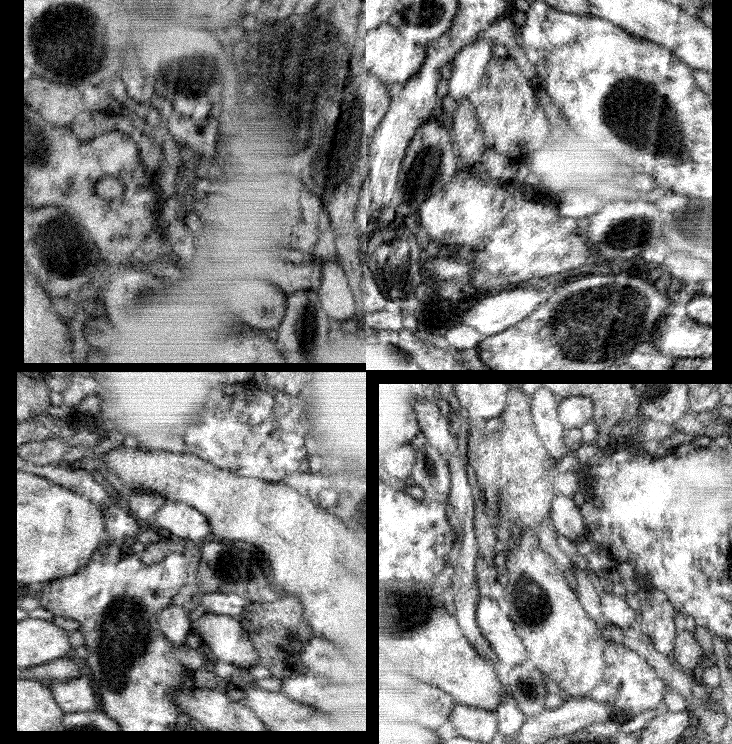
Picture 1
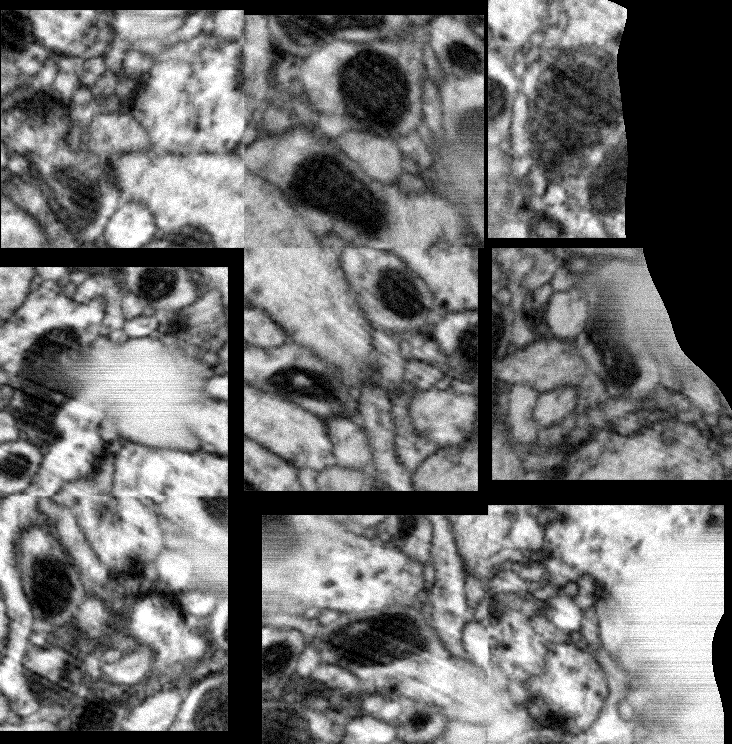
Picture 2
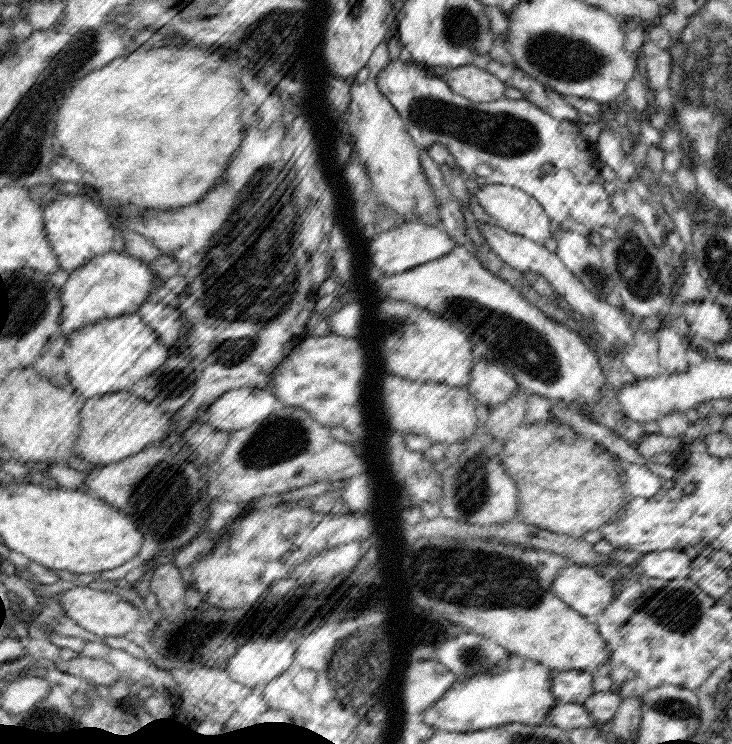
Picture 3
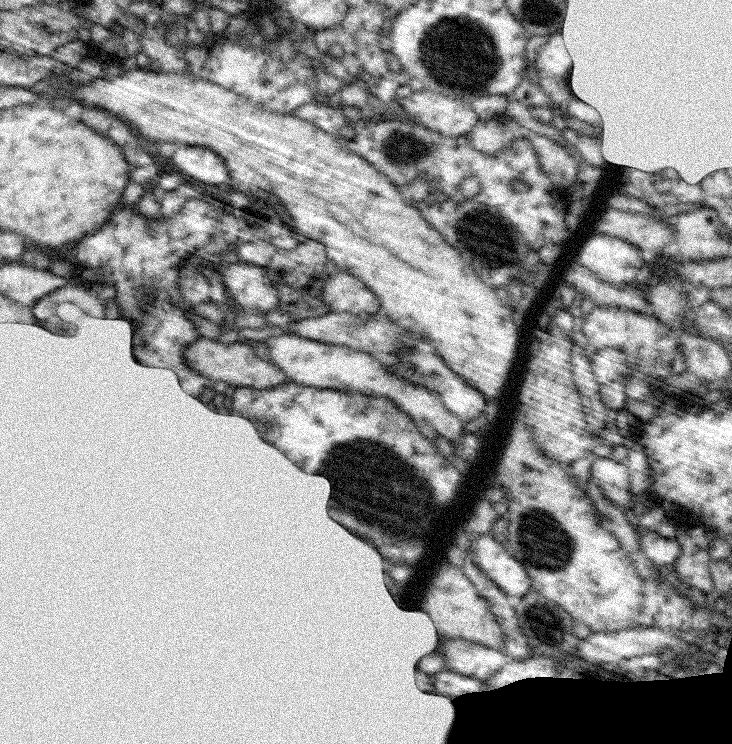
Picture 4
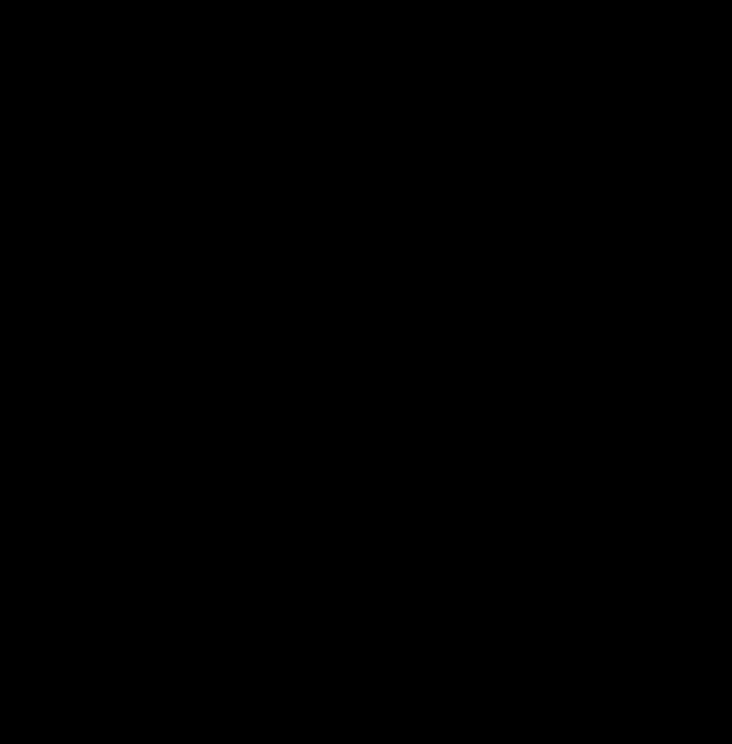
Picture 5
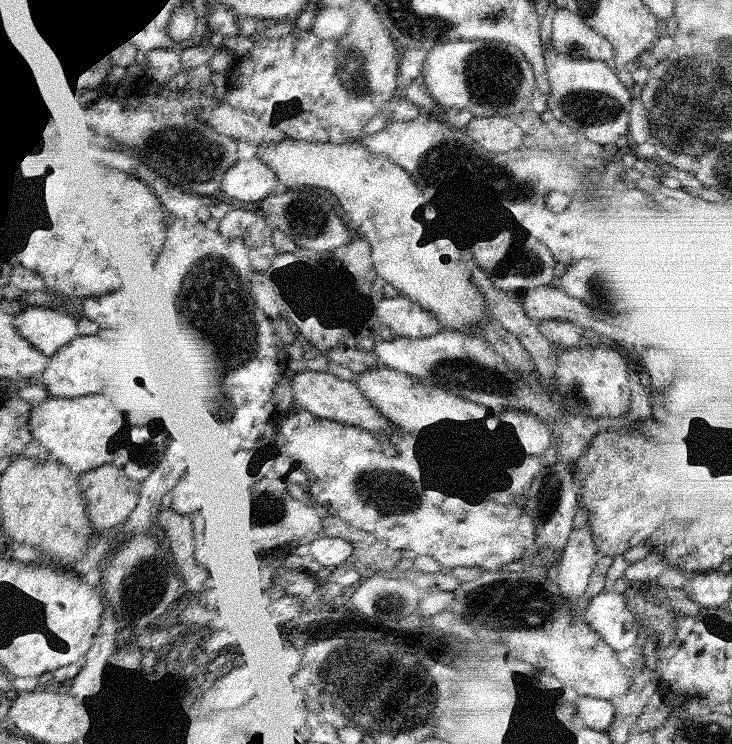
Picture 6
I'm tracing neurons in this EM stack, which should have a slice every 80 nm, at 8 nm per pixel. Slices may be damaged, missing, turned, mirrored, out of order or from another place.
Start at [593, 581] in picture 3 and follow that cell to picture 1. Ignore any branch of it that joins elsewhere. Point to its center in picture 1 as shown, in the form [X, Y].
[499, 631]

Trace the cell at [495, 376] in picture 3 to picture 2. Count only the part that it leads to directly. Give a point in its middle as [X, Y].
[352, 450]

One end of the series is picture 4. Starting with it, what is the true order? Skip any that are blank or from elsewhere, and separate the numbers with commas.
4, 1, 2, 6, 3

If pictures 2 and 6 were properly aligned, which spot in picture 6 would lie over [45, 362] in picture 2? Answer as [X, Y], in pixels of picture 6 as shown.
[202, 309]

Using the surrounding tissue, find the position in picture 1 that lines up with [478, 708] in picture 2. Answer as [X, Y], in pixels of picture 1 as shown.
[498, 697]

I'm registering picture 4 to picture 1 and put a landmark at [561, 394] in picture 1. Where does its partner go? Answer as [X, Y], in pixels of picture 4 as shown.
[594, 342]

